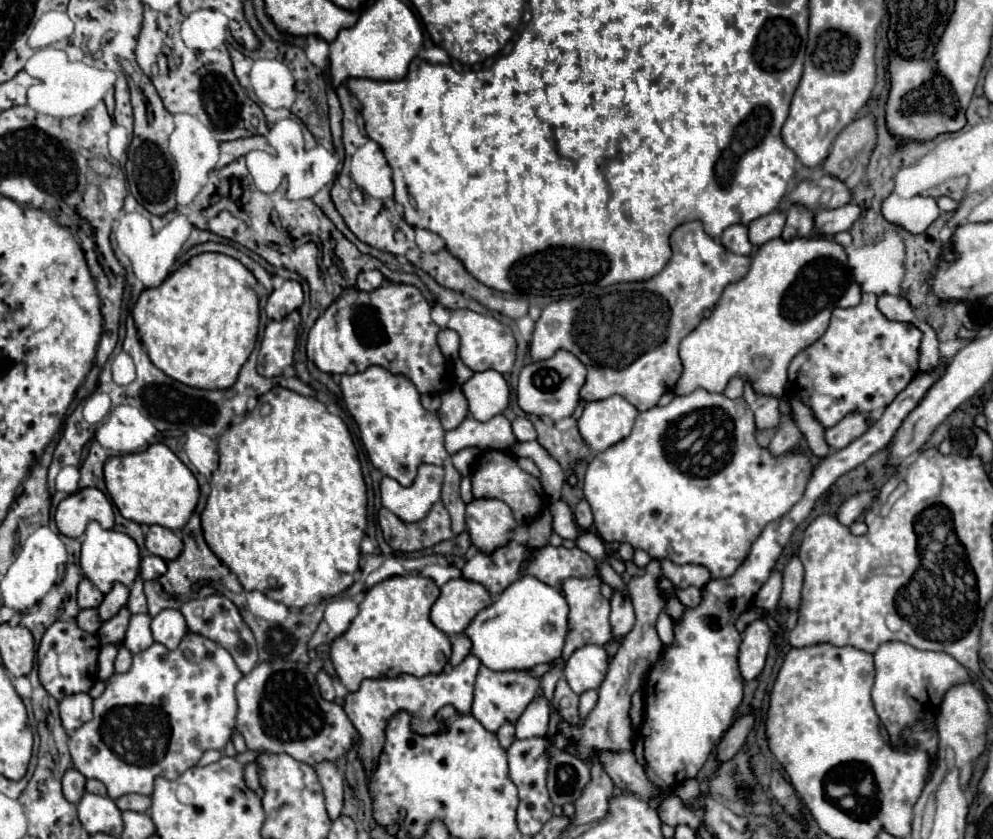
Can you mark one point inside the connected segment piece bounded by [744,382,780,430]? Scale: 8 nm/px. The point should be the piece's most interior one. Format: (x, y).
(766, 409)

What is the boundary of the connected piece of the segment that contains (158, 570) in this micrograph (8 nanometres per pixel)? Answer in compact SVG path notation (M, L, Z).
M146 556L142 558L142 564L140 564L140 576L144 580L154 580L158 576L162 576L166 572L166 562L160 558L160 556Z

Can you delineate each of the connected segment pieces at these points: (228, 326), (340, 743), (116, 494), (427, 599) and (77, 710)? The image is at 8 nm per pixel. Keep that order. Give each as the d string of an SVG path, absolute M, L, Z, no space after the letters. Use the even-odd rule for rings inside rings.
M204 252L170 274L160 286L144 290L132 316L154 366L192 388L230 388L258 336L260 310L254 286L256 278L242 262L226 254Z
M290 660L260 662L250 674L242 676L242 680L236 684L236 698L238 698L236 730L242 734L250 752L286 752L298 762L312 766L324 760L336 762L352 746L360 742L360 736L352 726L352 722L348 720L344 708L336 702L326 702L320 696L314 674L302 662L290 662Z
M152 444L144 452L124 454L106 460L104 464L106 490L120 514L138 524L158 524L170 530L180 530L192 516L198 504L198 482L186 464L164 444Z
M422 574L392 576L366 590L358 616L330 648L330 658L340 682L350 692L356 692L366 678L440 674L450 660L452 642L430 622L430 608L438 596L440 588L432 578Z
M88 694L66 696L60 702L60 718L62 718L62 726L66 728L66 732L72 734L84 722L92 720L92 698Z

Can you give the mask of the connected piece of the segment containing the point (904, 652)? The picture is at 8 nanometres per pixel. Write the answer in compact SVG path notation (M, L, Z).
M884 642L876 650L876 682L872 688L872 700L880 722L886 726L892 744L900 736L902 728L910 726L914 720L926 720L936 724L936 714L944 692L958 682L970 680L968 668L962 666L946 652L916 650L906 642Z

